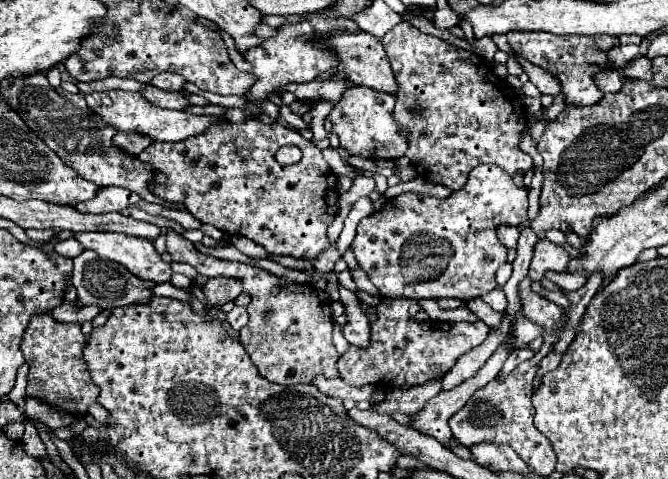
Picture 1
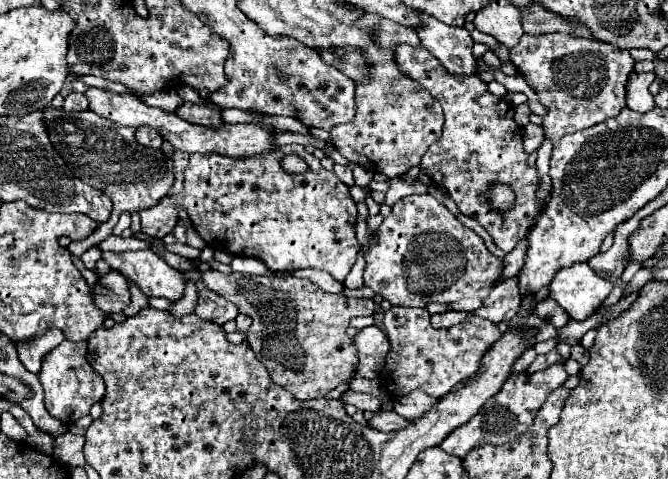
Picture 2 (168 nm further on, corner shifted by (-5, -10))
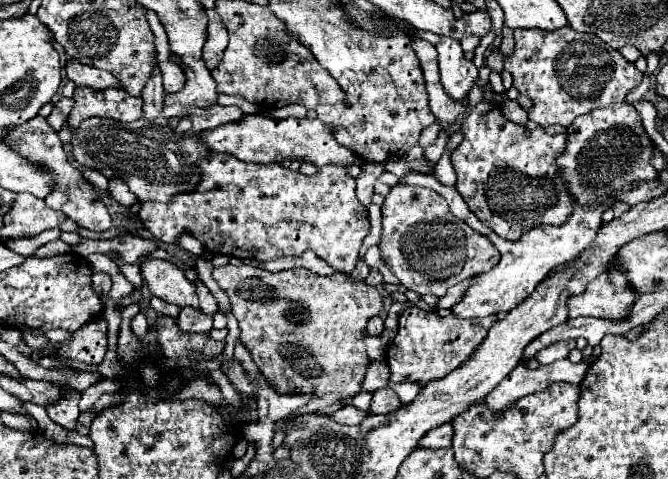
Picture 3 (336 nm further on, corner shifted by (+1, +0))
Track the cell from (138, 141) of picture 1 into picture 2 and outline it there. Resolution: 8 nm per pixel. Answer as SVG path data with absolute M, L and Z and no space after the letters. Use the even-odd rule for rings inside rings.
M141 127L141 129L137 129L135 137L137 137L137 143L139 143L139 145L149 147L149 149L161 149L161 145L163 145L161 135L155 133L155 129L149 129L149 127Z

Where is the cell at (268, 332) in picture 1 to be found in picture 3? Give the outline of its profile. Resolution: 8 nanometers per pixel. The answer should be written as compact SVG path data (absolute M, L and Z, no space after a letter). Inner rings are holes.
M225 265L213 269L213 279L231 299L243 345L249 349L259 371L265 373L265 379L279 387L279 393L339 393L343 397L355 397L361 391L361 383L371 363L365 351L367 321L377 317L383 309L383 295L377 287L351 279L345 273L319 277L309 269L299 267L269 273L249 265Z

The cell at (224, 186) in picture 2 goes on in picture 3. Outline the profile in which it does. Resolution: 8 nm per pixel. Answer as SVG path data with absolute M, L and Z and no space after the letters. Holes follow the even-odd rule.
M211 153L209 159L199 161L201 167L201 183L195 193L177 195L171 203L143 203L139 217L145 221L147 229L155 239L163 243L177 243L183 233L191 233L205 251L213 255L229 255L237 259L275 259L281 255L301 255L307 249L315 251L319 259L329 263L335 271L351 273L359 259L359 249L363 239L367 237L369 211L363 207L355 195L355 179L347 173L345 167L325 165L315 175L307 177L299 171L291 171L289 167L281 167L279 163L259 165L237 161L237 157L229 157L225 153Z

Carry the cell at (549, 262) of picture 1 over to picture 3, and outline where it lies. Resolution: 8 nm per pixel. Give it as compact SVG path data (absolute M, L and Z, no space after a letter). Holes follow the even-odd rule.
M607 273L601 274L588 284L583 295L569 297L569 317L601 317L609 321L625 321L629 309L635 305L637 297L627 289L625 279L609 279Z

